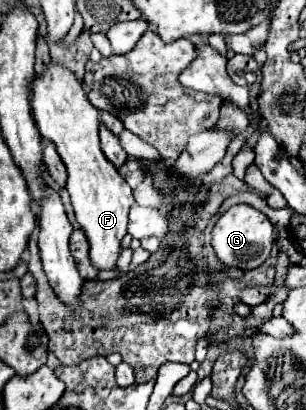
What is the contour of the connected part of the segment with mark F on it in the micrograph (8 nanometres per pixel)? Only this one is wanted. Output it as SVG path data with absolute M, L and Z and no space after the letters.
M50 65L44 75L32 83L32 115L44 139L52 141L68 169L68 193L86 239L90 243L90 263L96 271L116 269L122 237L128 233L128 211L134 203L132 189L120 177L118 169L104 157L98 135L98 109L88 101L82 85L62 65Z

